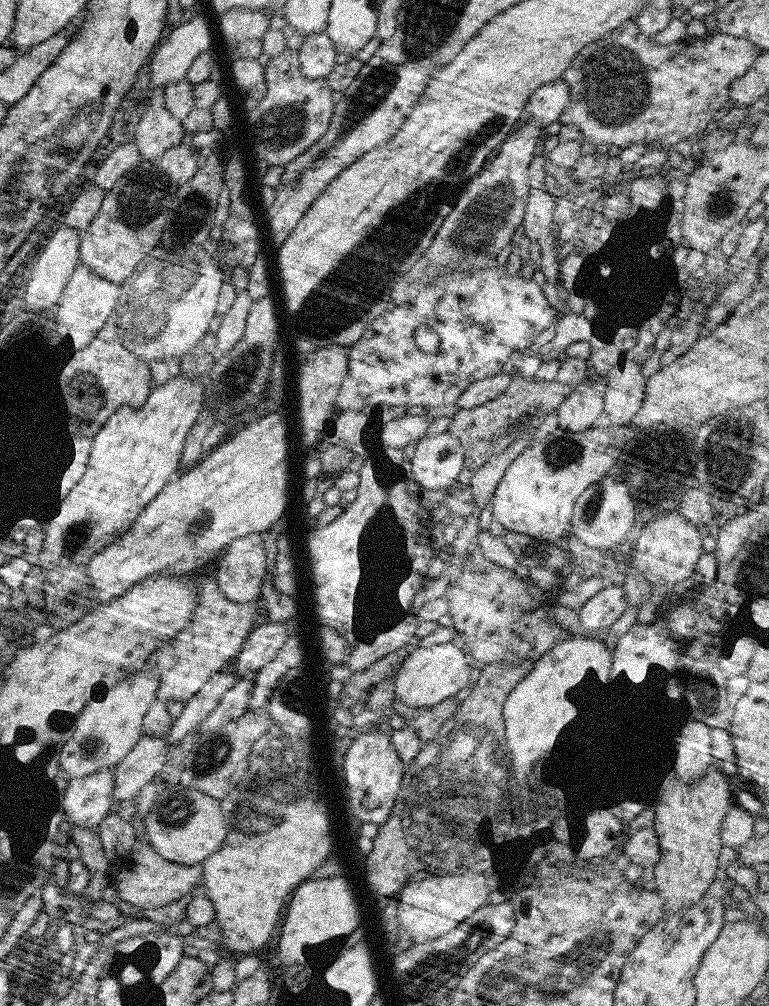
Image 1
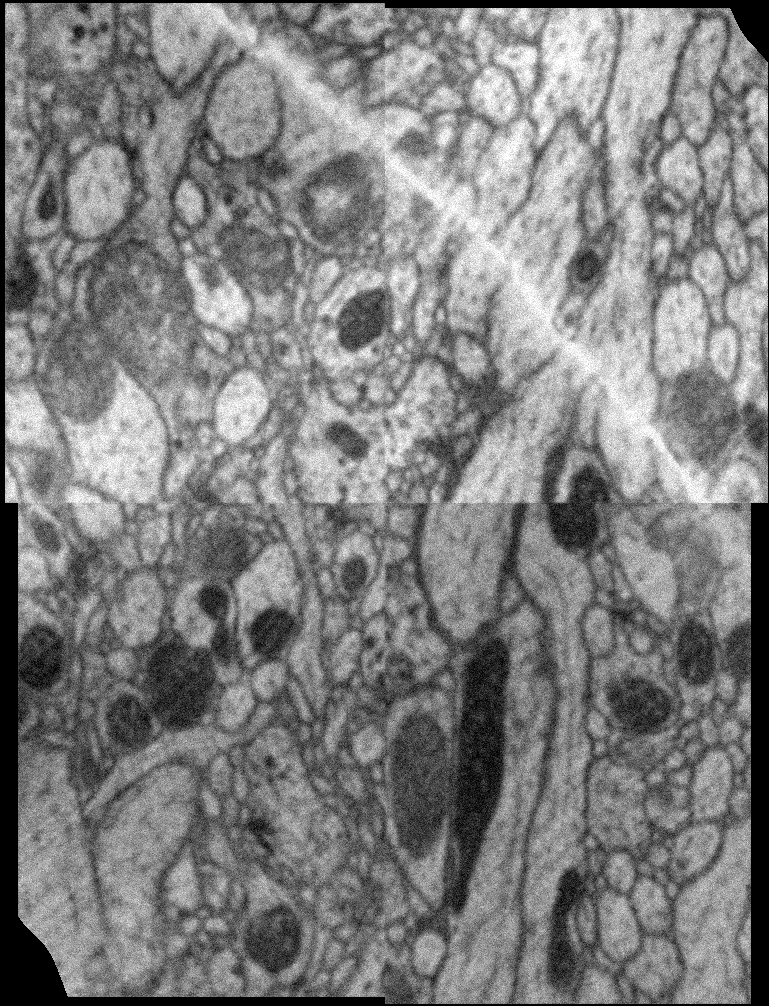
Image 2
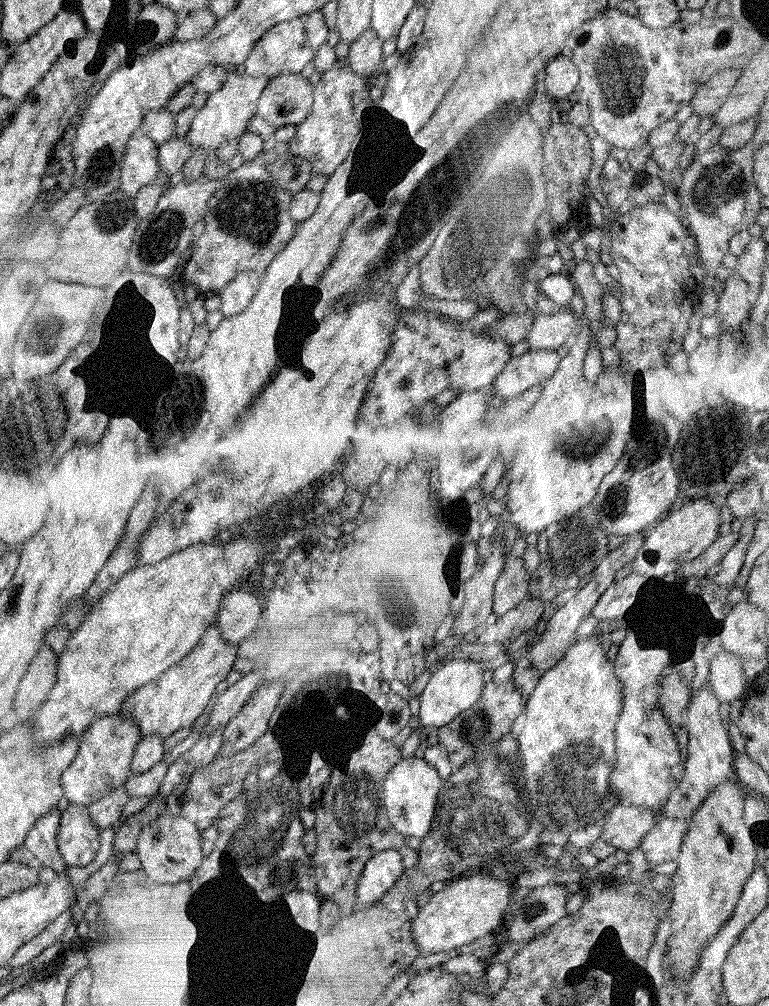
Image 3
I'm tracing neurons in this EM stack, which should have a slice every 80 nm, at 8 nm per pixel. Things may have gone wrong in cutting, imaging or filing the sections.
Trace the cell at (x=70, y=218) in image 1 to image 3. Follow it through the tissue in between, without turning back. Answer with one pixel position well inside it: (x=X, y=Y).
(x=43, y=245)

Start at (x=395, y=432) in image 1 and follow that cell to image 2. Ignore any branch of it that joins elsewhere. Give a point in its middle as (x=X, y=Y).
(x=373, y=600)

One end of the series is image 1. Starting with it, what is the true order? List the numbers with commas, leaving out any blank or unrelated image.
1, 2, 3

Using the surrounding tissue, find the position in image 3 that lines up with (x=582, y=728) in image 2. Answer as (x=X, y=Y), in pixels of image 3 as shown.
(x=315, y=204)

